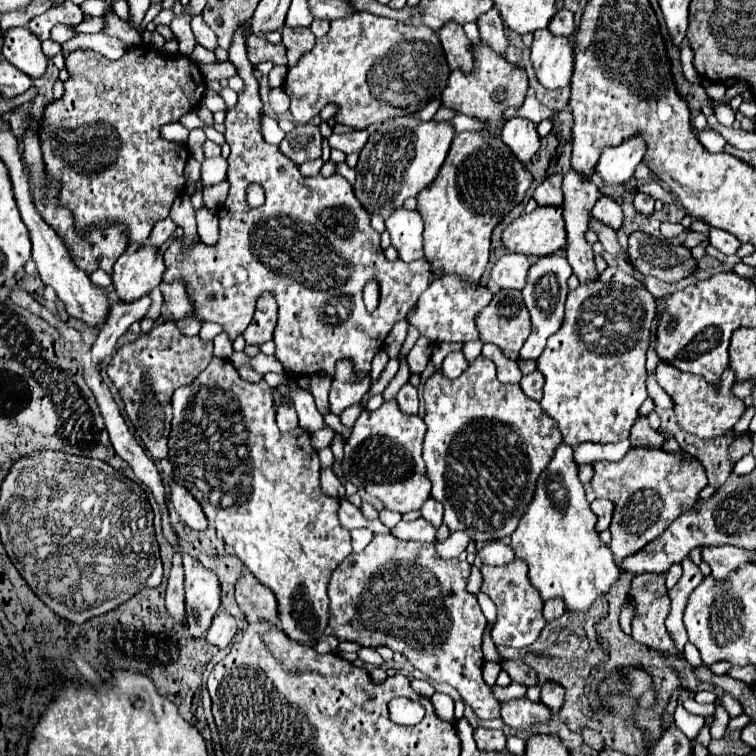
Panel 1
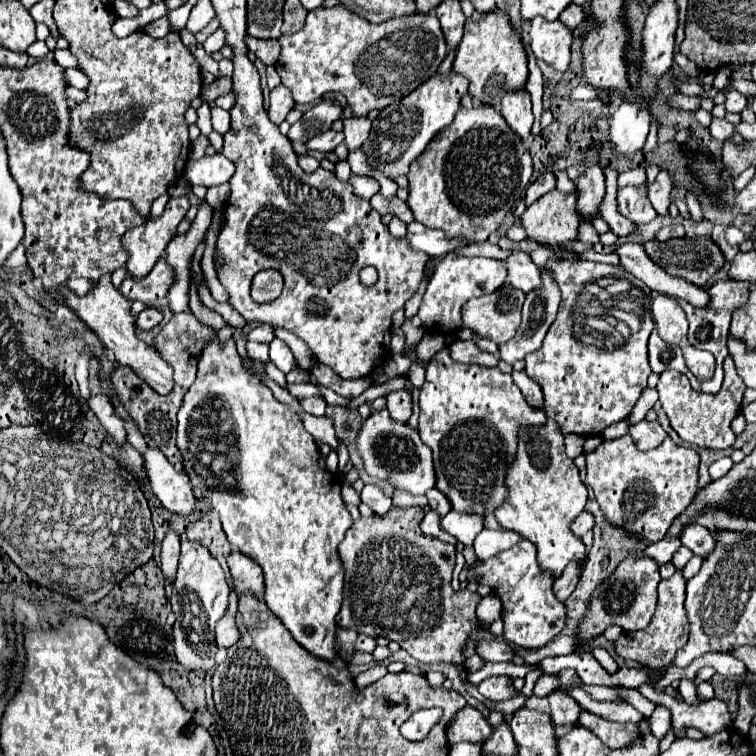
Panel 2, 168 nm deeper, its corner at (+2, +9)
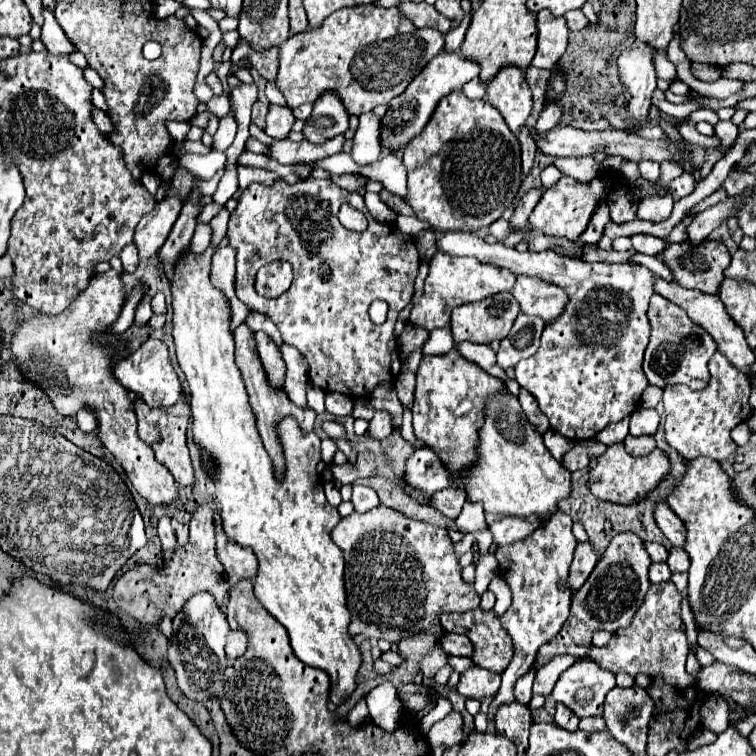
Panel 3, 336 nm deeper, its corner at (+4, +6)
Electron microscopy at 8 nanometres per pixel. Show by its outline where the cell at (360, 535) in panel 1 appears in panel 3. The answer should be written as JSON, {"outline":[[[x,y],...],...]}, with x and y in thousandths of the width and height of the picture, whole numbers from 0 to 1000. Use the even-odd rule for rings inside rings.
{"outline":[[[440,636],[429,639],[430,656],[434,665],[440,671],[447,671],[452,664],[452,659],[447,647],[443,646]]]}

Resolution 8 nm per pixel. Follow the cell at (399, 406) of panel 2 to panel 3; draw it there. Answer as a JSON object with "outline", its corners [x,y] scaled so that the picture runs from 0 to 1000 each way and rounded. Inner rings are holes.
{"outline":[[[499,544],[488,557],[488,573],[493,581],[509,581],[520,573],[520,549],[515,544]]]}

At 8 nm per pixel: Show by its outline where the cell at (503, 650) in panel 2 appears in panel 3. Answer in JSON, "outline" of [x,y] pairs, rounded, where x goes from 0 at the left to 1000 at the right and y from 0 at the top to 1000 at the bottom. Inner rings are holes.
{"outline":[[[589,837],[583,843],[583,853],[591,864],[610,866],[610,869],[623,869],[623,861],[626,861],[620,845],[615,840],[602,840],[602,837]]]}

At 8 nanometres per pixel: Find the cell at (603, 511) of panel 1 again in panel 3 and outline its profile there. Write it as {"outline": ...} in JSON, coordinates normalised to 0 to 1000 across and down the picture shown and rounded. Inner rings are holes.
{"outline":[[[734,679],[721,697],[708,700],[697,713],[679,718],[679,721],[663,721],[655,729],[660,758],[671,769],[679,798],[663,816],[663,827],[679,845],[681,866],[673,877],[673,882],[665,888],[665,903],[660,917],[652,922],[647,933],[647,959],[655,959],[655,940],[665,930],[679,930],[679,909],[689,893],[694,893],[705,877],[708,866],[716,853],[726,851],[745,829],[745,824],[753,816],[755,803],[755,782],[750,776],[750,755],[758,742],[758,729],[763,724],[763,713],[758,708],[758,687],[750,679]]]}

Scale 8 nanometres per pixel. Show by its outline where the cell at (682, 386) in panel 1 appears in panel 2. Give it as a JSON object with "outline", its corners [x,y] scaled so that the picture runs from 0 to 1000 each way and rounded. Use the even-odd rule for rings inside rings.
{"outline":[[[962,471],[956,476],[956,489],[959,489],[959,503],[956,503],[956,511],[948,521],[919,519],[911,511],[911,503],[906,495],[898,495],[890,489],[880,489],[874,495],[874,503],[869,511],[872,529],[877,534],[880,548],[885,550],[888,566],[898,574],[901,582],[919,587],[925,593],[938,593],[938,595],[959,595],[959,593],[970,590],[972,574],[967,569],[967,558],[980,545],[980,529],[983,529],[983,519],[988,511],[975,497],[967,471]]]}

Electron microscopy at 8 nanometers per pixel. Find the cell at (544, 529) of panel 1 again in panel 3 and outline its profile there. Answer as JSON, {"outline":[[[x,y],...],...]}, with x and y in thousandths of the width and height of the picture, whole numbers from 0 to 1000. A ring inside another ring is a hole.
{"outline":[[[657,522],[644,533],[642,541],[642,560],[634,567],[634,610],[618,620],[610,623],[612,639],[615,639],[615,649],[618,649],[618,660],[626,665],[639,665],[642,679],[652,679],[660,684],[687,684],[687,687],[697,687],[702,681],[708,681],[716,694],[724,692],[724,687],[729,687],[729,681],[734,676],[739,676],[739,663],[750,660],[750,655],[755,655],[758,644],[755,644],[755,623],[747,620],[745,612],[739,612],[721,591],[718,586],[718,575],[713,570],[708,570],[708,565],[697,557],[697,552],[692,549],[692,541],[684,530],[684,525],[679,522]]]}

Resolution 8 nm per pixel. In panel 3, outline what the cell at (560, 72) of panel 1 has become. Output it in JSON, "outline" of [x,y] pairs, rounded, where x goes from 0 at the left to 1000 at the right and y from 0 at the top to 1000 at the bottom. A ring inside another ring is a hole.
{"outline":[[[724,12],[710,17],[710,70],[702,81],[713,91],[734,91],[750,65],[750,33],[745,22],[731,22]]]}

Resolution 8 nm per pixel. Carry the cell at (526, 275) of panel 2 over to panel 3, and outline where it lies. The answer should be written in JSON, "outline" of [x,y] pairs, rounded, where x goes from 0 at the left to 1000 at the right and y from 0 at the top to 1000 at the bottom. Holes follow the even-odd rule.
{"outline":[[[687,364],[676,388],[687,398],[692,414],[710,417],[721,427],[734,422],[750,401],[750,390],[737,377],[700,364]]]}

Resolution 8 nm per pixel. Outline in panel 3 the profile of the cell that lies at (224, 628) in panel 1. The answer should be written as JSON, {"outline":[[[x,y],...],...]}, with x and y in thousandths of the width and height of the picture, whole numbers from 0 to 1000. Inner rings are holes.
{"outline":[[[313,832],[313,835],[303,835],[300,840],[300,853],[298,853],[298,864],[300,864],[300,872],[313,872],[321,866],[321,861],[327,858],[327,840]]]}

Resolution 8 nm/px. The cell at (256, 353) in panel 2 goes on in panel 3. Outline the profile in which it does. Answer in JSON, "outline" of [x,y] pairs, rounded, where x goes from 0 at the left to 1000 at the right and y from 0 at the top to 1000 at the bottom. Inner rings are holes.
{"outline":[[[324,430],[313,433],[313,435],[308,438],[308,446],[311,446],[311,475],[313,475],[313,485],[316,485],[319,493],[321,493],[321,501],[324,501],[324,509],[327,509],[327,520],[329,520],[329,533],[332,533],[337,549],[340,549],[340,567],[343,567],[343,573],[345,573],[345,581],[348,581],[348,589],[351,589],[351,594],[353,594],[353,599],[356,599],[358,607],[361,607],[361,615],[364,615],[366,631],[369,631],[369,626],[374,623],[372,618],[377,615],[377,607],[374,607],[374,599],[372,599],[372,586],[369,586],[369,581],[366,581],[364,565],[369,562],[369,557],[372,557],[377,549],[388,549],[388,552],[396,557],[396,565],[398,565],[403,573],[409,573],[409,570],[414,570],[414,560],[417,560],[419,546],[417,546],[411,538],[393,538],[393,536],[377,522],[374,515],[366,515],[366,512],[361,512],[361,509],[356,507],[353,493],[348,491],[348,480],[345,480],[345,475],[343,475],[343,470],[340,470],[340,462],[337,462],[335,440],[332,440]]]}

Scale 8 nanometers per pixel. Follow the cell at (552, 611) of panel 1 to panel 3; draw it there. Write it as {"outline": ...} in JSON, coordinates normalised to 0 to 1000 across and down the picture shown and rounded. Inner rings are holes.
{"outline":[[[766,718],[763,726],[761,726],[761,739],[758,739],[755,753],[753,753],[753,763],[750,763],[750,771],[753,771],[755,782],[763,782],[776,769],[787,745],[790,745],[790,734],[784,731],[782,721],[779,718]]]}

